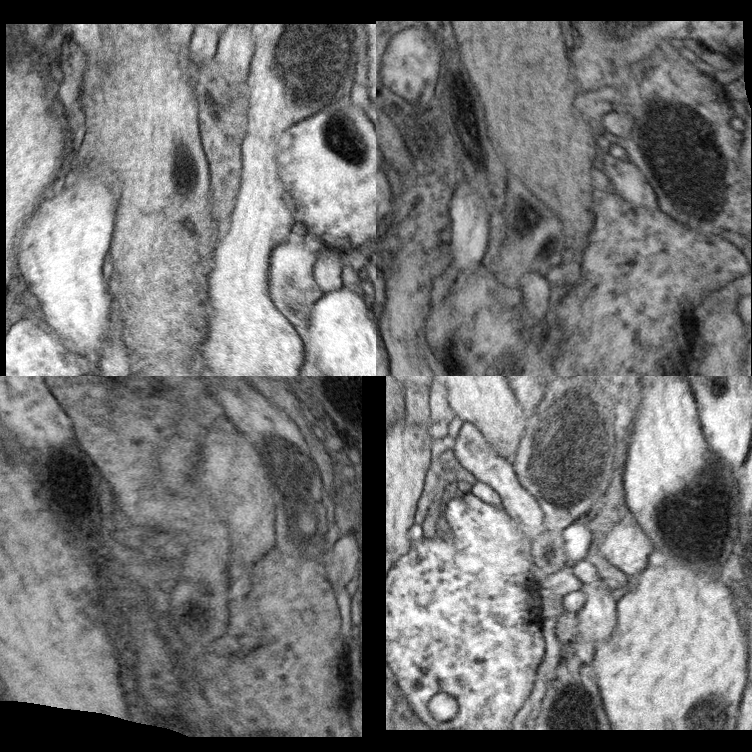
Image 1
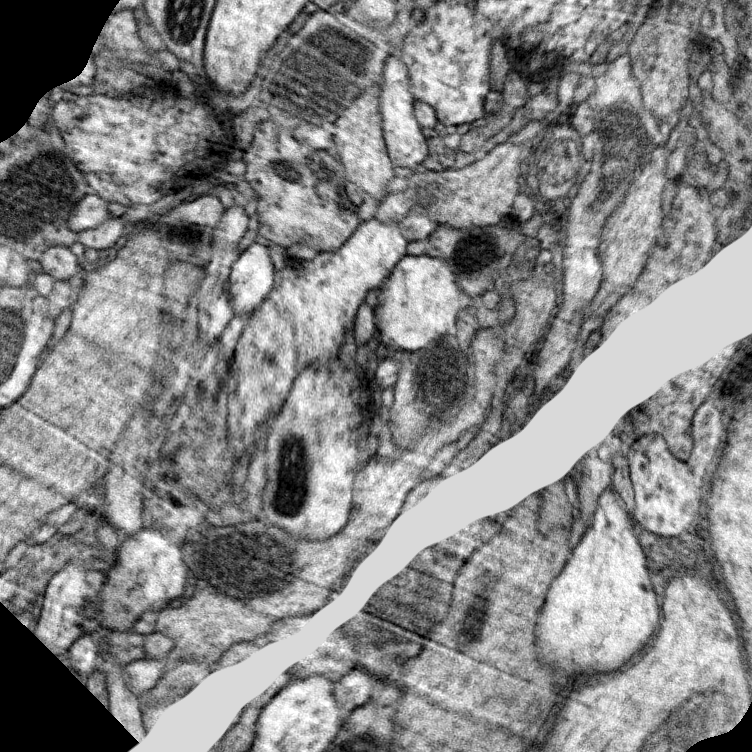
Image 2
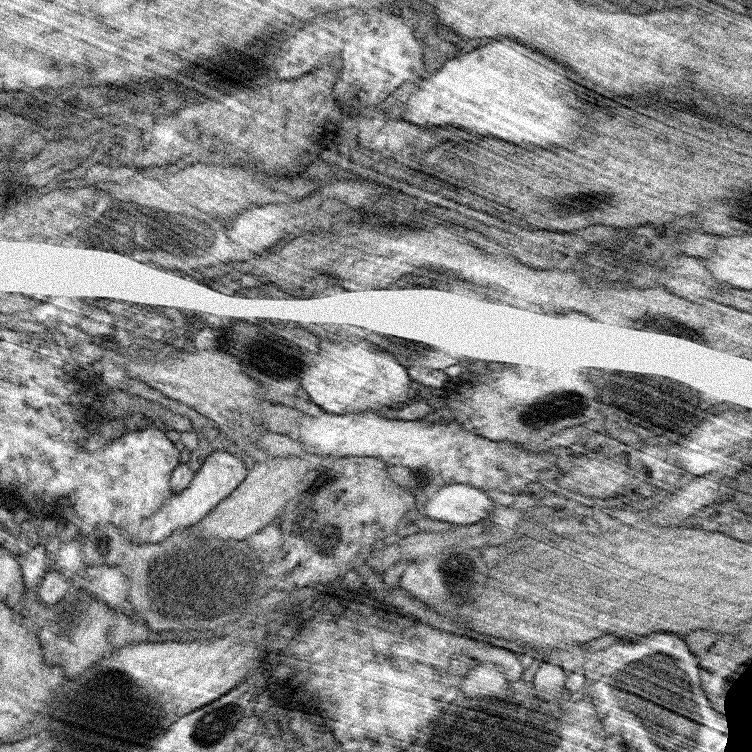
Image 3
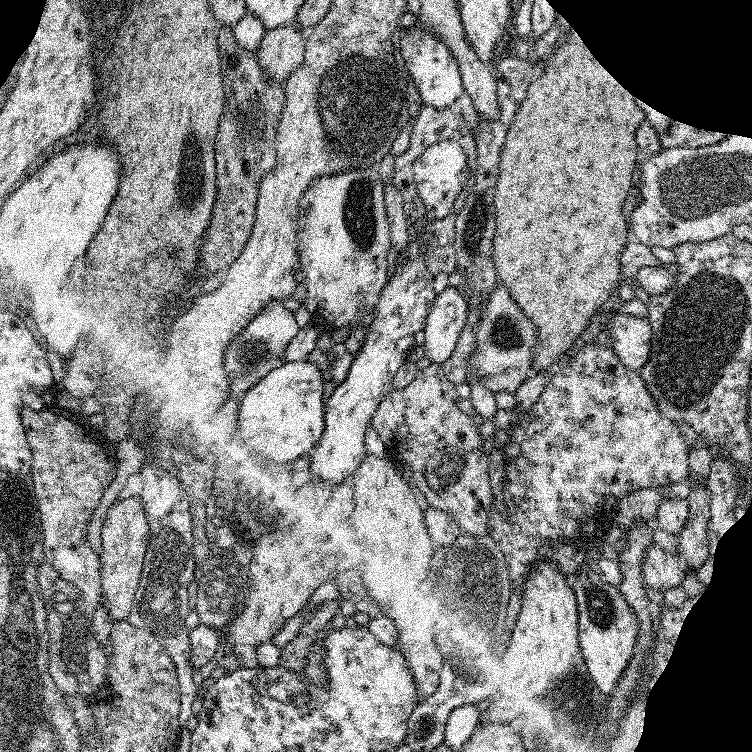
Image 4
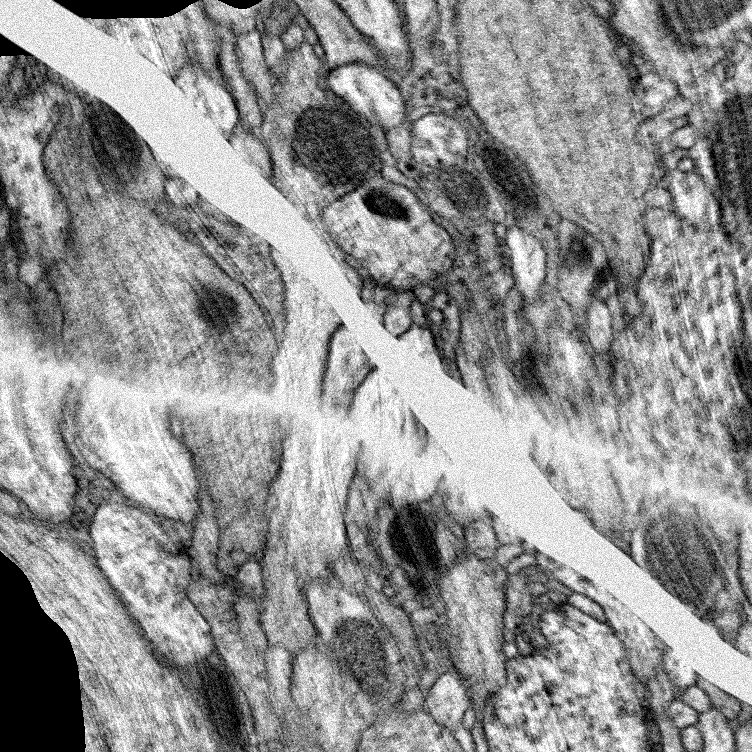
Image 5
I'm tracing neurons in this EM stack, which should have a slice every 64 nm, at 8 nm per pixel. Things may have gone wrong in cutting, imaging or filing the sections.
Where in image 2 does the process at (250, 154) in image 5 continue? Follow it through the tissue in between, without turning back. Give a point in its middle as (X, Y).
(327, 655)

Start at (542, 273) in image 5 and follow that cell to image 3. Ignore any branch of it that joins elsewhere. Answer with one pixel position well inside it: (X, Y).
(459, 504)

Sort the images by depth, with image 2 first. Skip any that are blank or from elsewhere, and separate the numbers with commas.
2, 3, 4, 1, 5

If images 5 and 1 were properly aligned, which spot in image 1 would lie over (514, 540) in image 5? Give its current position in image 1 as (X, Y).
(443, 421)

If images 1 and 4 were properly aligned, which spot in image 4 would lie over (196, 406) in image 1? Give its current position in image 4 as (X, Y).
(124, 482)

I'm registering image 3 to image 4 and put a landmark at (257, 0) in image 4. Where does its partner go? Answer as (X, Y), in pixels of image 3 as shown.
(724, 244)

